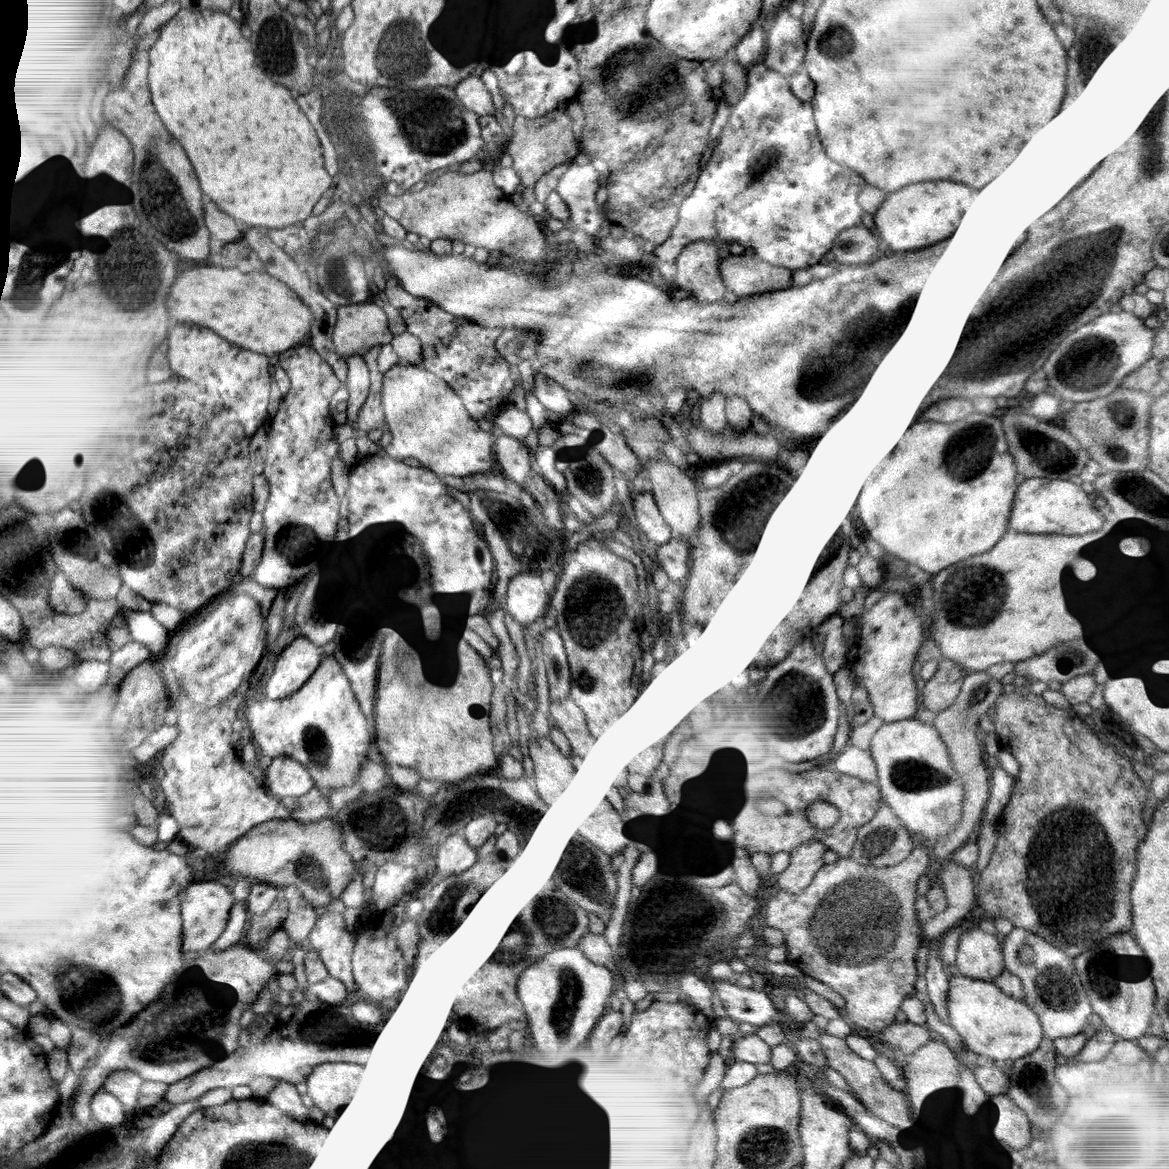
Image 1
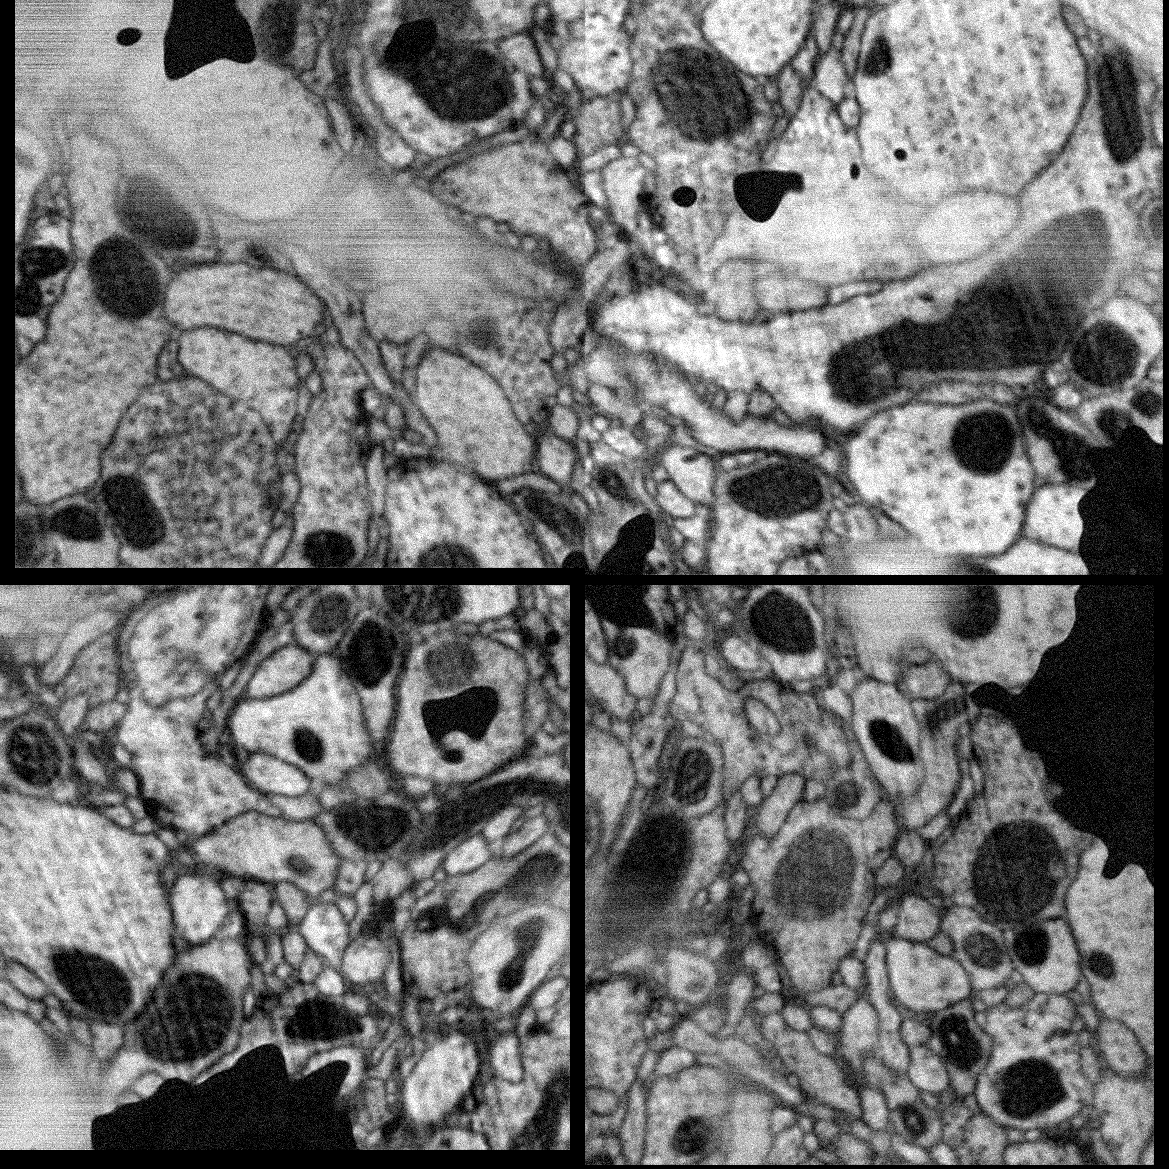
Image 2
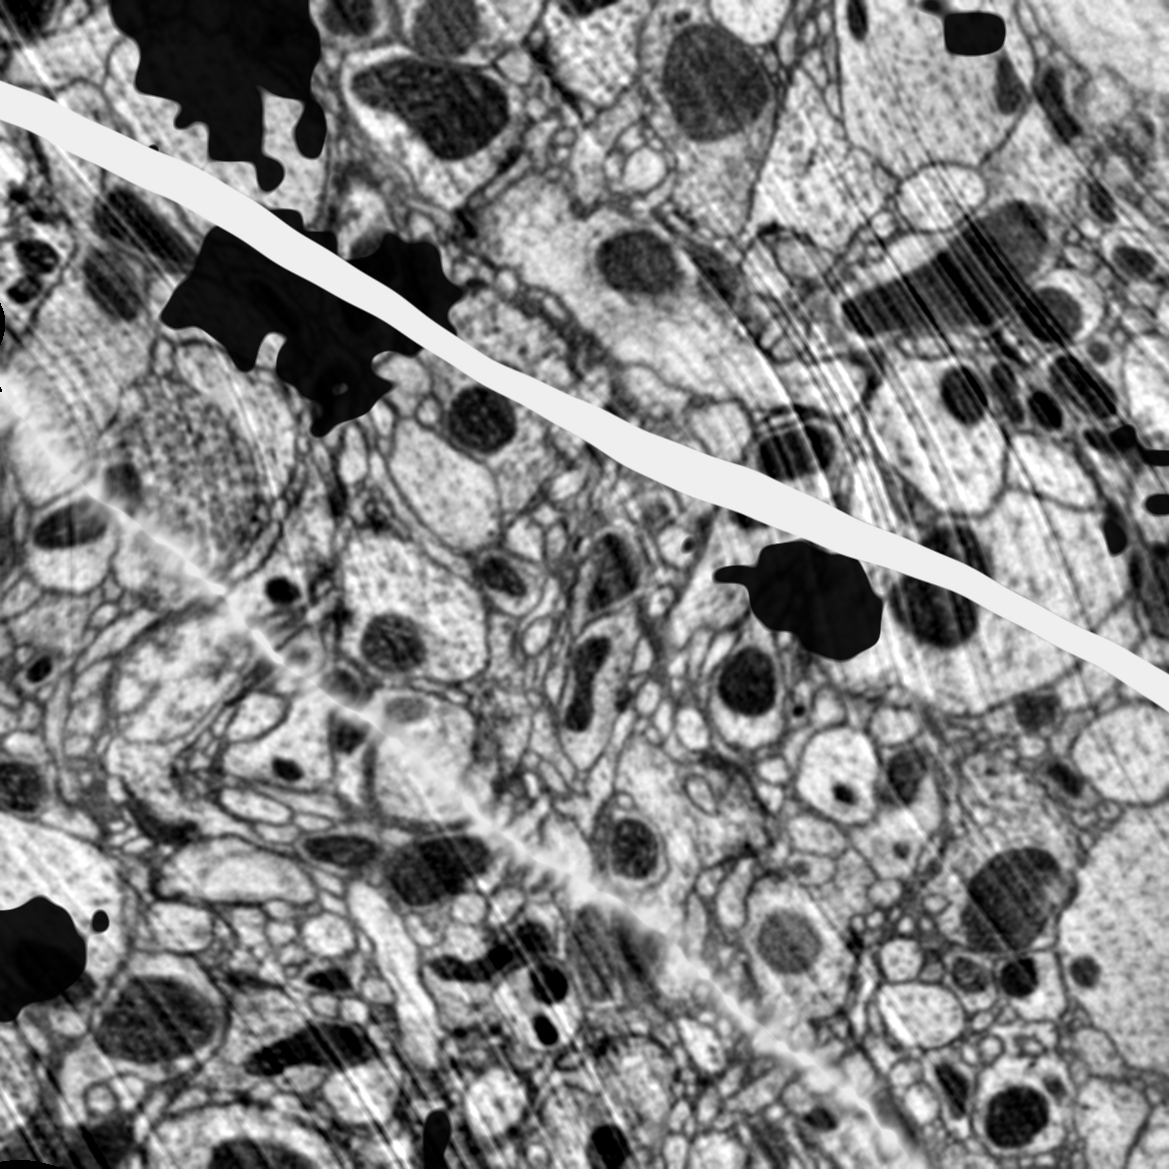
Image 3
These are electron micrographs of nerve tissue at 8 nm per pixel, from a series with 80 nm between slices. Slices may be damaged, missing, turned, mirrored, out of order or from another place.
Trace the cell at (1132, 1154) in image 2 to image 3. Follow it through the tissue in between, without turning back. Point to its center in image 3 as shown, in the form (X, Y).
(1111, 1114)

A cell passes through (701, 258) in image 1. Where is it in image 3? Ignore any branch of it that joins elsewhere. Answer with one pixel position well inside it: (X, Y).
(760, 268)

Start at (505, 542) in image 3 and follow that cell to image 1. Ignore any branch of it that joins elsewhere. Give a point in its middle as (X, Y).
(513, 459)

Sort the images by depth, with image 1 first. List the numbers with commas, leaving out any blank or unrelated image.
1, 2, 3

